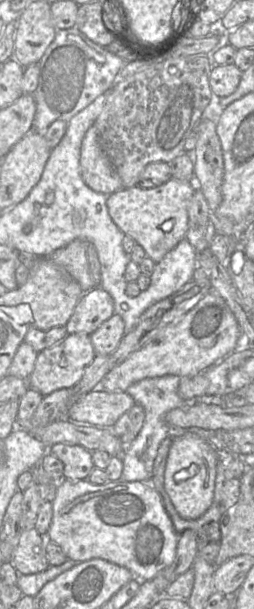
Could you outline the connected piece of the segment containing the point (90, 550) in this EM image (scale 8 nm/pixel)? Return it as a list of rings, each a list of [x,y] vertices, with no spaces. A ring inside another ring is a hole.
[[[64,479],[58,482],[52,506],[53,517],[47,539],[59,545],[68,559],[77,562],[106,560],[127,568],[140,585],[155,578],[175,559],[179,534],[164,507],[161,495],[155,488],[141,481],[115,480],[105,484],[93,484],[87,479]]]

